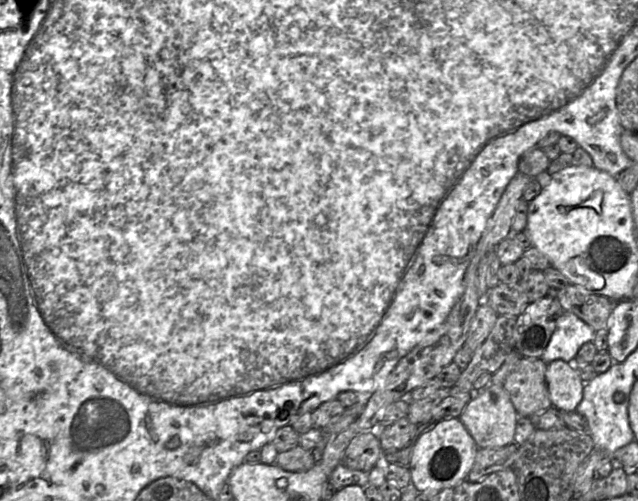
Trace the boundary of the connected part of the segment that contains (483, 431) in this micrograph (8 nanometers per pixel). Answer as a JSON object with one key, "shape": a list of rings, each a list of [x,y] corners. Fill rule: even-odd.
{"shape":[[[489,384],[482,391],[473,392],[473,398],[466,405],[460,421],[479,448],[500,448],[514,443],[518,413],[503,385]]]}

